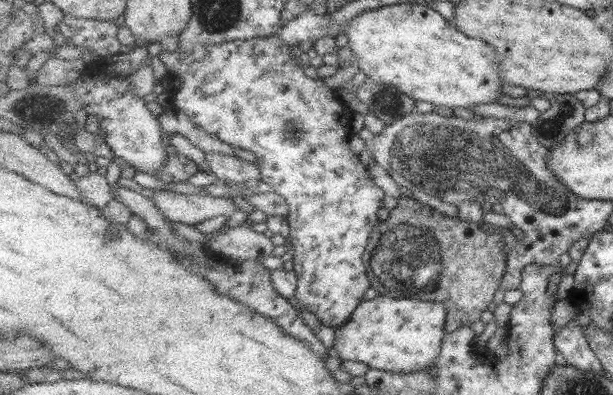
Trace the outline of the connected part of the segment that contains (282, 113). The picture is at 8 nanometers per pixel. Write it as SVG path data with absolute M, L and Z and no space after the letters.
M271 34L265 37L254 37L248 40L233 40L220 44L207 44L206 46L195 46L194 51L185 51L179 47L175 51L162 50L158 54L159 60L167 68L176 68L177 71L172 78L181 80L179 88L173 92L174 106L183 110L188 118L202 130L217 136L220 140L226 142L233 147L249 150L258 159L256 166L260 168L262 173L262 182L267 183L272 190L286 199L288 202L287 222L290 226L291 244L294 246L294 271L298 275L298 288L296 298L305 304L305 308L314 313L317 318L325 326L332 328L340 327L347 323L352 315L355 314L356 309L364 302L366 292L370 290L371 278L367 271L367 264L364 260L364 255L367 254L367 246L371 239L371 234L376 230L379 224L380 216L378 212L384 208L385 192L375 182L372 182L368 174L368 167L364 168L358 160L358 155L354 156L352 150L348 148L348 130L346 130L346 118L348 114L344 112L340 100L336 98L334 90L330 86L326 86L320 79L310 78L304 75L301 61L295 62L292 60L293 54L291 48L281 39L278 34Z

